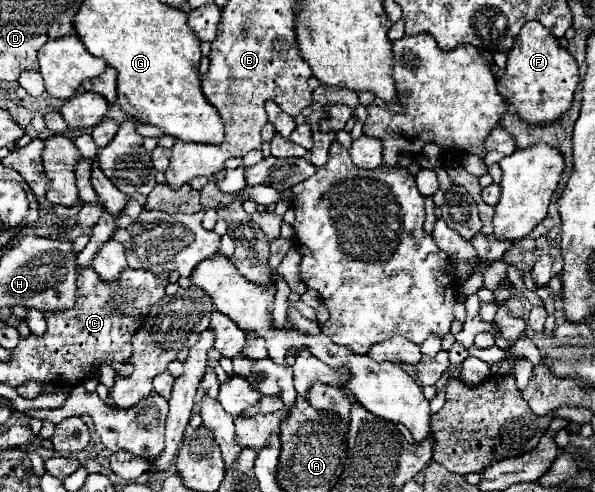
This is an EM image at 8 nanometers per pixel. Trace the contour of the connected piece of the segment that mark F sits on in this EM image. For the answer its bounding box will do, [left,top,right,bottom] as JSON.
[498,21,578,125]

